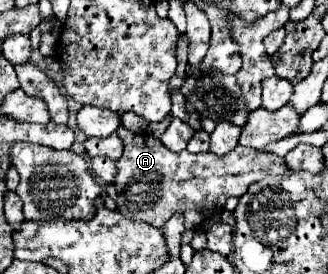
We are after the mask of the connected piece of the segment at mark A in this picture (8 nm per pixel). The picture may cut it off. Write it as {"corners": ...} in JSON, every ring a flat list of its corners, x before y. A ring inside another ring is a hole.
{"corners":[[123,126,117,130,117,134,125,144,125,152,117,160,117,210,125,218,141,220,155,228,161,228,177,210,185,212,185,228,197,228,201,222,199,210,223,206,231,196,241,198,253,182,259,182,271,174,285,174,289,170,285,168,285,158,245,146,237,146,227,156,217,156,213,152,189,154,187,150,171,152,161,144,161,140,149,134,135,134]]}

